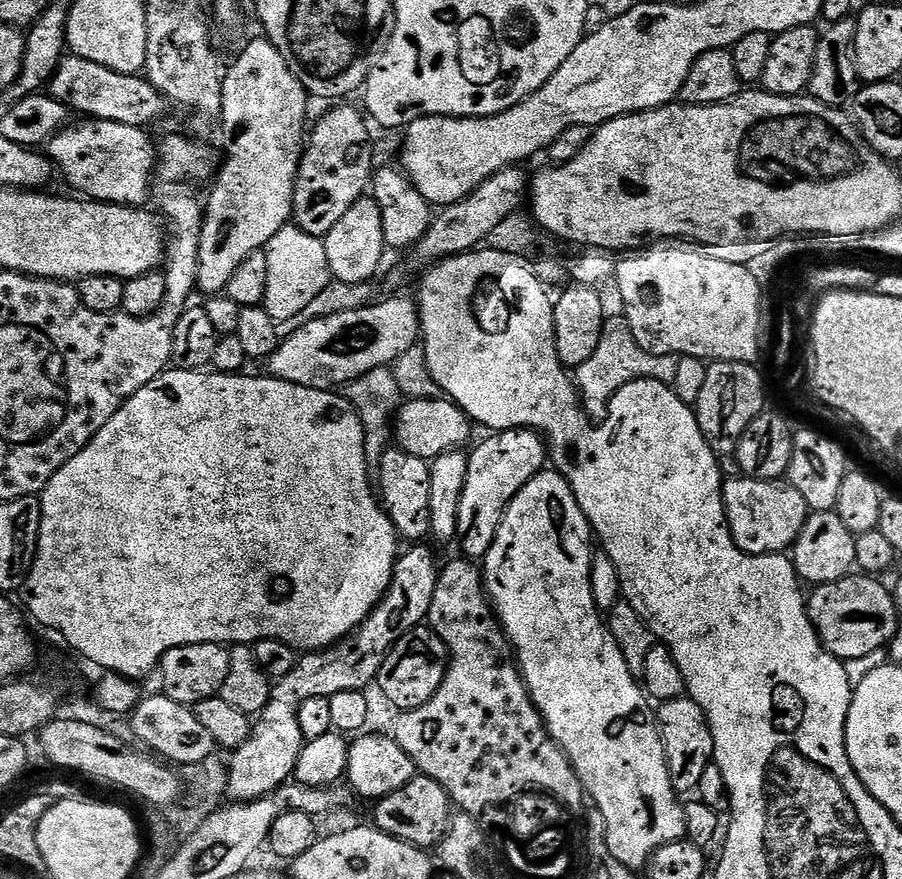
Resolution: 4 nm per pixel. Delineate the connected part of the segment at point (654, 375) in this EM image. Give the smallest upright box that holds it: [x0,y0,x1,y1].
[574,315,678,409]

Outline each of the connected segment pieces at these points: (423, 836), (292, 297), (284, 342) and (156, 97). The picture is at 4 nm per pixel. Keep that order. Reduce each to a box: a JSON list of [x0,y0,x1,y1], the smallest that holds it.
[[375,775,454,850],[262,223,334,322],[266,294,422,390],[50,54,170,129]]

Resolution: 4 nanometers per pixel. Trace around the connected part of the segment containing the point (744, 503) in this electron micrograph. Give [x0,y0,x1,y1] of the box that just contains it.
[722,478,810,558]

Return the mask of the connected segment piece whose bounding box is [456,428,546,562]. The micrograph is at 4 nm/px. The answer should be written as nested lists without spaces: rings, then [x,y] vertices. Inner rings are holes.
[[[530,428],[496,432],[488,434],[473,452],[467,453],[467,457],[466,486],[462,490],[462,502],[458,502],[456,540],[467,559],[480,562],[490,546],[494,546],[498,526],[502,526],[502,518],[518,490],[522,490],[530,478],[545,471],[546,440]]]

